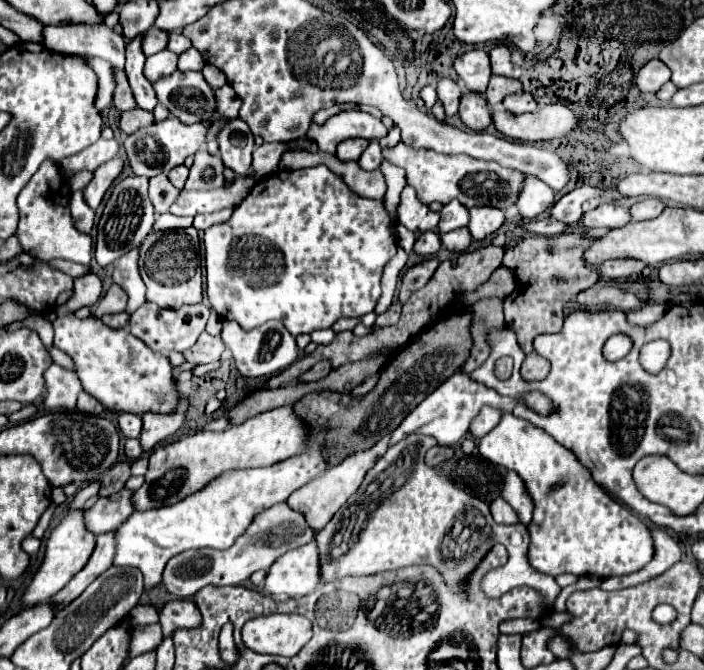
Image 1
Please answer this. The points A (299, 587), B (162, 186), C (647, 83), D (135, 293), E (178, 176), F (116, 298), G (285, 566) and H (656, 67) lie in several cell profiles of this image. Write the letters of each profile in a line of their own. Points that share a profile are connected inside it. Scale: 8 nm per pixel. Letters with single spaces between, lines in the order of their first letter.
A G
B
C H
D
E
F

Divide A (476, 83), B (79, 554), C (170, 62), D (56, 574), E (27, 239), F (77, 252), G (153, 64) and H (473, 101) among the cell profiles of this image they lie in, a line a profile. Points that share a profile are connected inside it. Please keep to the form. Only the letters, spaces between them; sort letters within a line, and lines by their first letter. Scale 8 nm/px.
A
B D
C G
E F
H

